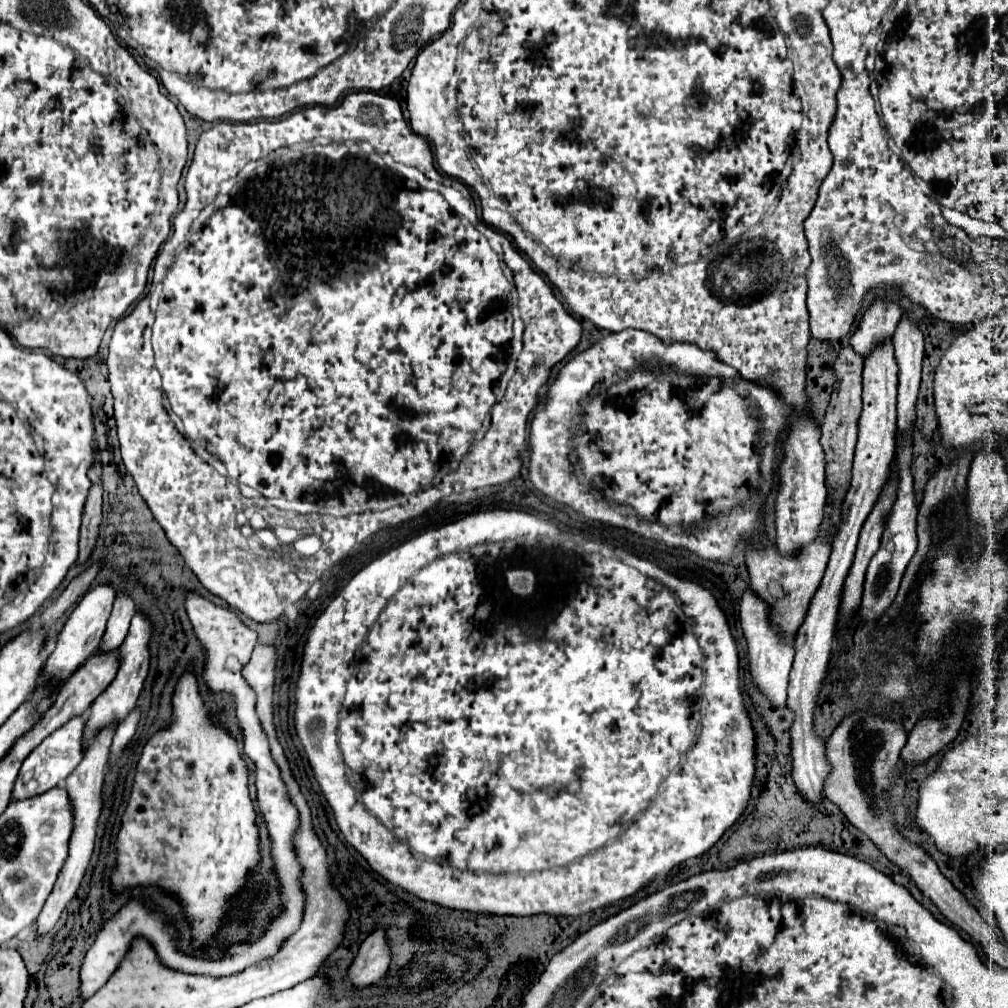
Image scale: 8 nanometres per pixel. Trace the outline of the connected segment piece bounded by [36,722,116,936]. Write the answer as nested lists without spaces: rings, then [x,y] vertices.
[[[112,722],[110,726],[104,726],[94,738],[92,742],[88,742],[86,752],[82,762],[76,766],[76,770],[72,770],[72,774],[64,780],[64,786],[70,794],[72,800],[72,808],[74,808],[74,834],[70,840],[70,854],[66,858],[64,868],[58,874],[58,880],[54,884],[54,890],[50,892],[42,912],[38,914],[38,936],[46,936],[60,920],[62,912],[66,910],[66,906],[70,904],[70,900],[76,896],[80,882],[84,878],[84,872],[88,868],[90,856],[92,856],[92,848],[94,848],[94,836],[96,836],[96,822],[100,816],[100,808],[102,808],[102,784],[104,784],[104,770],[108,764],[108,754],[110,754],[110,744],[112,744],[112,736],[114,736],[114,728],[116,722]]]

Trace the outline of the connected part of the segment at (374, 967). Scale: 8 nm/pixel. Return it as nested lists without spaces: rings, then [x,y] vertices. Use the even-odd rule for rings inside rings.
[[[376,926],[360,946],[346,976],[354,984],[354,988],[372,986],[388,972],[388,964],[390,964],[390,944],[386,940],[384,930]]]

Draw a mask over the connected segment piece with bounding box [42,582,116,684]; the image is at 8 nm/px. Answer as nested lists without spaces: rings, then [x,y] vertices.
[[[102,582],[98,586],[92,586],[84,596],[82,600],[76,604],[76,608],[72,610],[68,622],[64,624],[62,628],[62,634],[58,638],[58,644],[54,648],[54,652],[48,656],[48,662],[44,666],[44,674],[42,674],[42,682],[48,682],[54,680],[58,684],[64,684],[76,670],[80,664],[86,662],[88,656],[92,656],[98,646],[100,646],[100,640],[104,636],[104,630],[106,630],[106,622],[108,622],[108,616],[112,612],[112,604],[114,604],[114,598],[116,598],[116,588],[114,584],[110,582]]]

